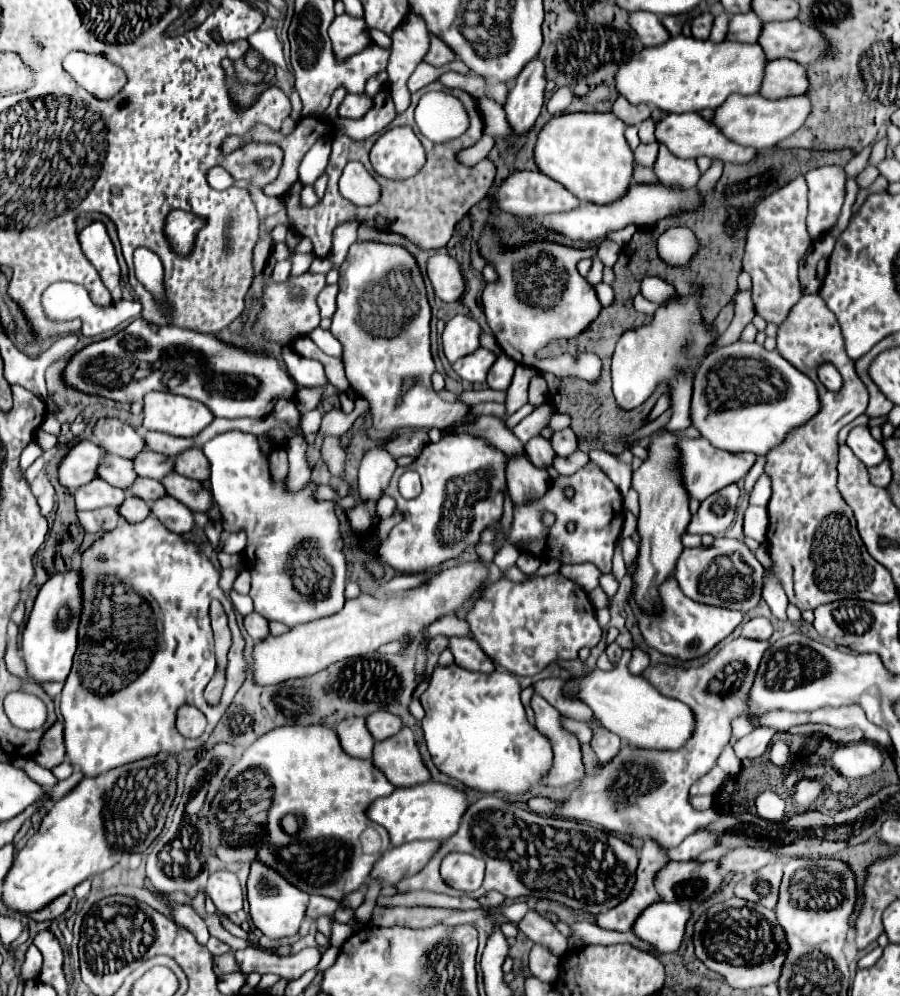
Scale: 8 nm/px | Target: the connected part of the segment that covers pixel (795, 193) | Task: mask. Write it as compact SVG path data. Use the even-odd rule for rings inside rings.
M799 176L787 182L781 190L761 200L761 206L753 210L753 220L745 238L745 254L743 254L743 270L753 278L753 304L755 312L773 324L781 324L789 314L791 306L799 302L803 296L797 266L807 248L811 246L811 238L805 228L807 218L807 184L805 178Z

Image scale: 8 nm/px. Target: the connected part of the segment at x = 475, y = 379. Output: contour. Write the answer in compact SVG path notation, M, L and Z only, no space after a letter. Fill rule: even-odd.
M477 348L473 354L467 354L463 358L459 358L453 364L453 370L467 382L473 384L483 384L489 372L489 366L495 362L495 352L487 350L487 348Z

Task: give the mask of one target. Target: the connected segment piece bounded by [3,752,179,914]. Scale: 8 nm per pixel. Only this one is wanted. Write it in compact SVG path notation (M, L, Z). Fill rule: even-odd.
M155 754L151 758L143 758L131 762L127 766L119 766L95 778L83 778L67 796L55 802L47 814L43 816L41 828L29 838L27 846L19 850L13 868L9 870L3 882L3 902L11 912L29 914L45 908L57 896L65 892L73 892L77 884L83 880L101 874L121 862L123 854L143 852L151 846L151 842L161 834L167 812L173 804L177 792L177 756L175 754Z

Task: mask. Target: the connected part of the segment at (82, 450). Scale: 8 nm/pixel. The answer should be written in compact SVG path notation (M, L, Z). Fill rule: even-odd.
M79 440L67 454L61 458L57 466L57 480L61 486L75 490L87 482L91 482L95 474L95 466L99 466L105 450L101 450L95 442Z

